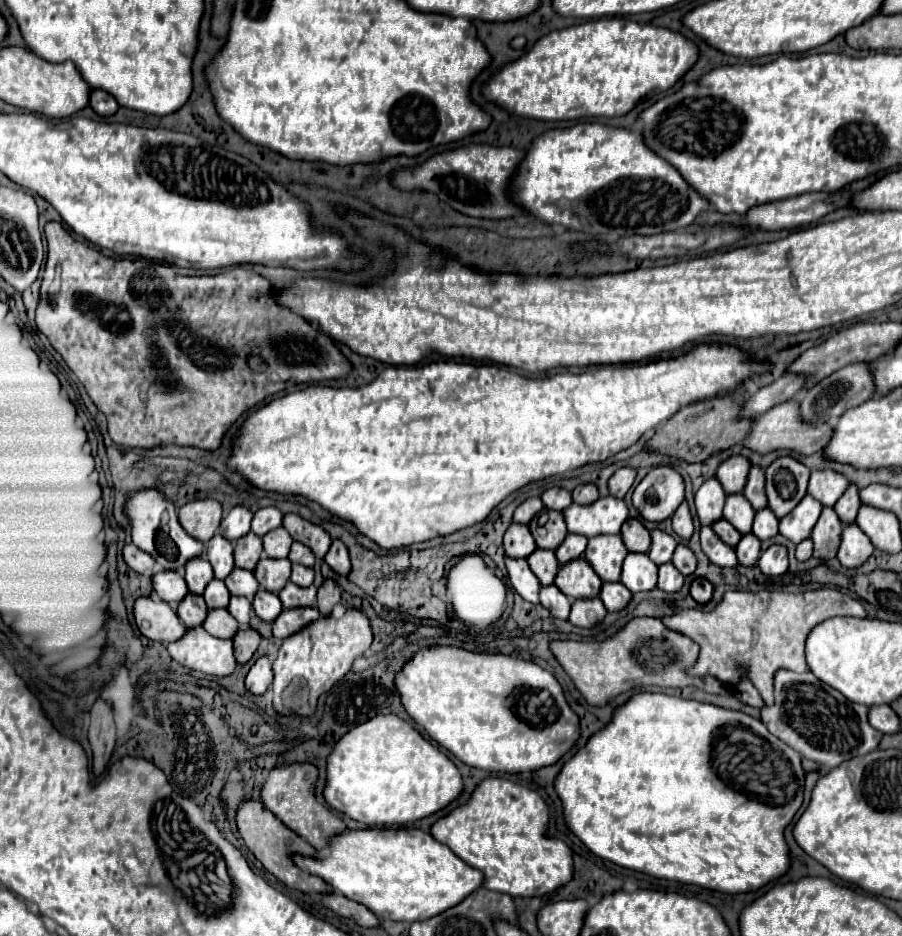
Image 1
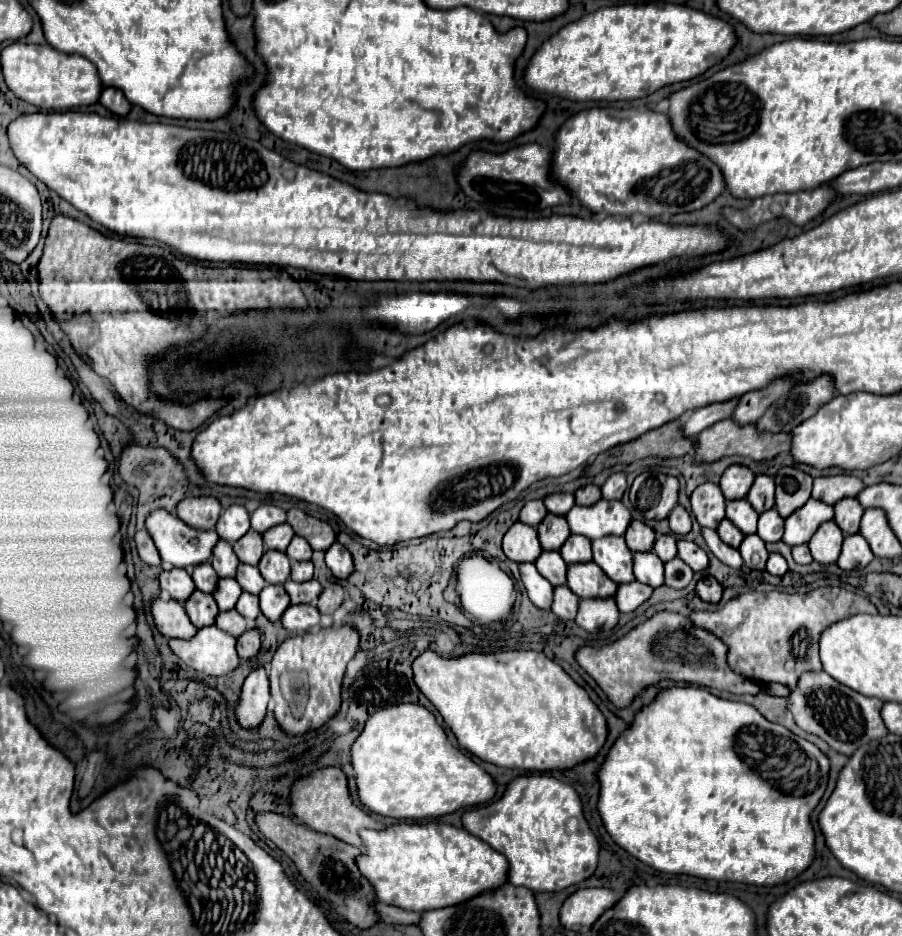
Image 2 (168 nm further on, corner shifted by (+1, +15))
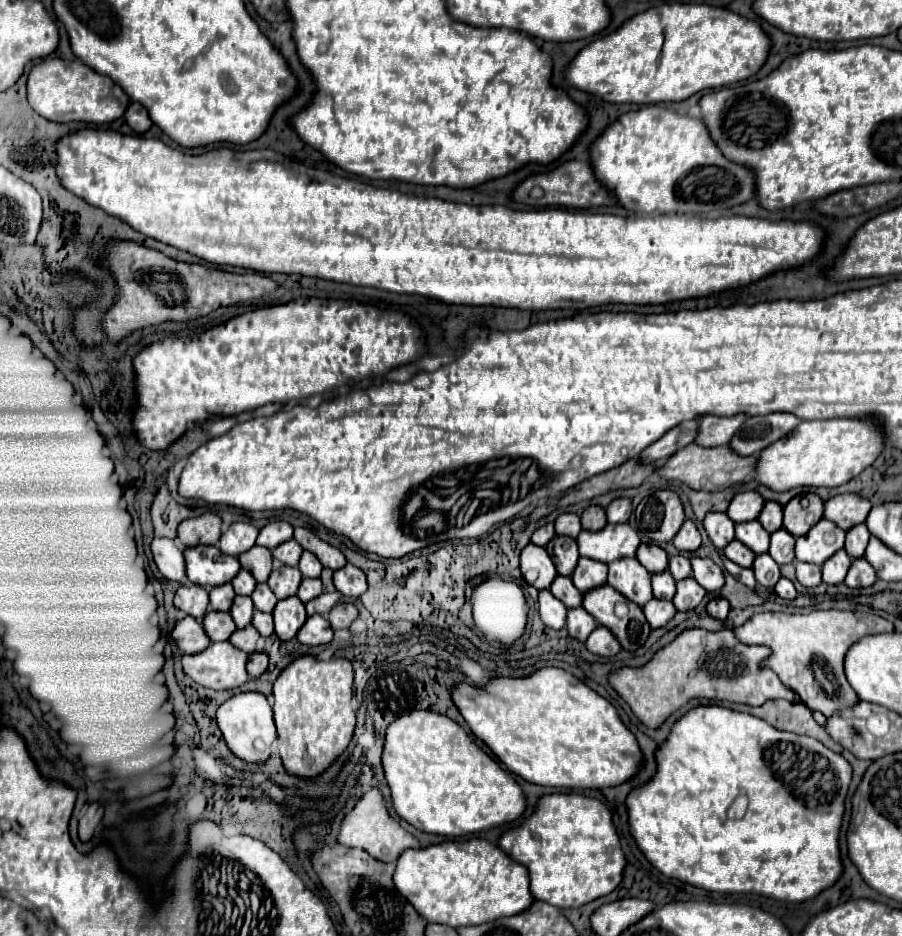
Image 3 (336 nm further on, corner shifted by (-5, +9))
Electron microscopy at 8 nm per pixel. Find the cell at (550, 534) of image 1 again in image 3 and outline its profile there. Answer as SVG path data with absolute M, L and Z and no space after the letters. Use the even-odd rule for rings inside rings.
M556 536L550 546L546 548L558 574L560 576L572 576L576 564L578 564L578 546L572 538L562 538L562 536Z

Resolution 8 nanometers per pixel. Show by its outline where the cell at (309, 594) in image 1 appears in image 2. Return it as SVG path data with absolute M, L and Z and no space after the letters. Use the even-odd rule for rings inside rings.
M288 580L288 582L284 582L284 588L286 588L292 604L316 604L316 600L322 592L320 582L316 582L316 580L308 580L308 582Z

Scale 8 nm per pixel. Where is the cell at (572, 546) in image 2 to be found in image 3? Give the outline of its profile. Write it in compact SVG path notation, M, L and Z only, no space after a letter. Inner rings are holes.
M580 558L578 570L574 570L572 574L572 582L582 594L586 594L598 586L604 586L606 576L608 576L608 566L602 566L600 562L590 562L588 558Z

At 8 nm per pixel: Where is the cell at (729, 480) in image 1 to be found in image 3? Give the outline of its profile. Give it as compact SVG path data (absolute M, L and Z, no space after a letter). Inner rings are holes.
M742 492L738 496L734 496L734 500L730 502L728 506L728 516L734 524L740 524L740 522L750 522L750 520L756 520L760 510L764 506L764 500L758 492Z

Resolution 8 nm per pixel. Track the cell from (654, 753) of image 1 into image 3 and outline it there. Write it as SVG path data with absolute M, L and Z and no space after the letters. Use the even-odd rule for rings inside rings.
M698 706L674 724L666 744L658 748L656 760L658 760L656 776L648 784L632 790L626 804L630 810L628 820L630 820L632 836L636 838L638 846L646 854L646 858L662 874L666 874L670 878L678 878L686 884L692 884L692 886L708 890L708 892L724 892L724 894L746 892L746 894L760 894L760 896L782 900L782 902L804 902L804 900L816 898L822 890L834 886L838 882L838 878L842 876L844 866L840 860L838 840L840 840L842 818L846 812L844 804L846 804L846 796L848 796L848 788L850 788L850 780L852 780L852 766L848 764L848 760L842 754L832 752L830 748L826 748L822 742L818 742L814 738L776 730L774 726L770 726L768 722L764 722L756 716L734 712L734 710L724 708L724 706ZM740 794L744 794L748 798L746 816L742 820L730 820L726 816L726 810L734 802L734 798Z

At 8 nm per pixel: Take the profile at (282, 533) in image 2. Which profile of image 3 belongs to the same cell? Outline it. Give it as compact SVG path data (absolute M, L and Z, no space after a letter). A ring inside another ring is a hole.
M288 540L288 542L284 542L282 546L278 546L278 550L272 550L272 556L274 556L274 560L278 560L280 564L298 566L298 560L300 560L300 556L302 556L302 548L298 546L298 542Z

